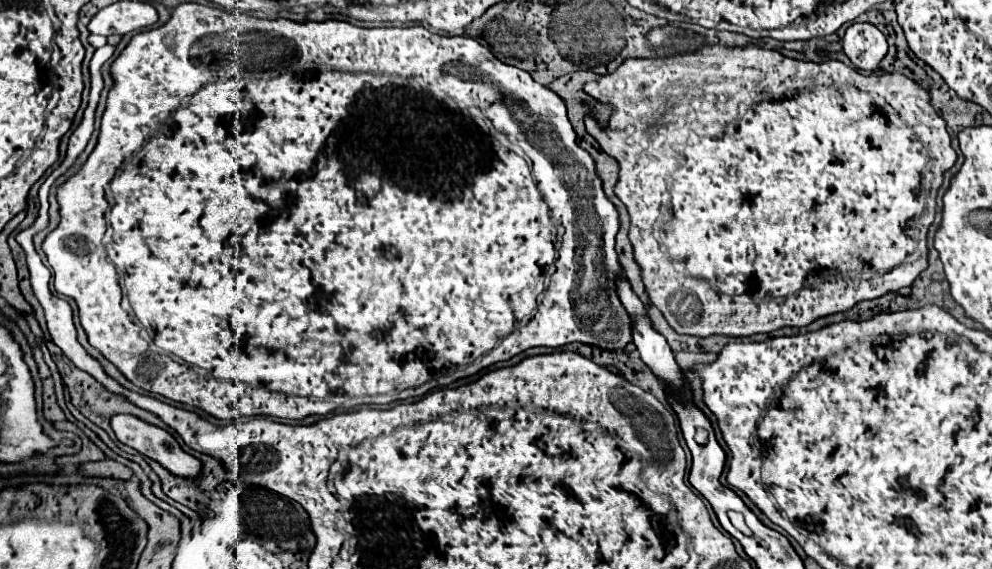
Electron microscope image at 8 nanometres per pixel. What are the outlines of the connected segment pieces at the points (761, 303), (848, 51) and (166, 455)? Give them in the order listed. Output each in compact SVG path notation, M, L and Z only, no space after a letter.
M703 43L695 53L675 53L667 57L657 57L657 59L627 59L623 61L613 73L603 75L597 81L589 81L583 85L583 91L593 97L599 103L605 103L611 107L611 115L607 125L599 125L599 121L593 115L585 115L585 127L587 133L593 135L593 139L601 145L601 149L613 157L619 163L619 181L615 185L615 195L625 203L629 215L631 215L631 229L629 229L629 241L633 245L633 257L637 265L641 267L641 279L645 283L645 289L653 301L653 305L663 313L667 323L679 333L679 335L695 335L695 337L709 337L709 335L729 335L729 337L747 337L755 333L771 333L781 327L805 327L813 323L819 317L833 315L839 311L849 311L855 303L859 301L871 301L877 297L883 297L887 293L897 293L901 287L909 287L919 273L927 269L927 231L935 219L937 211L937 191L943 183L943 173L951 169L957 161L957 153L951 147L951 137L945 129L945 121L941 115L935 111L931 105L931 93L929 89L917 85L913 79L901 75L901 73L881 73L881 75L861 75L855 71L855 67L849 67L841 61L823 61L823 63L811 63L811 61L797 61L791 57L783 57L779 51L771 51L765 47L725 47L719 43Z
M853 23L843 37L843 51L855 67L873 71L887 55L887 39L871 23Z
M117 415L117 417L113 417L111 427L113 427L117 439L119 439L123 445L129 445L129 447L135 449L137 453L141 453L141 455L157 461L157 463L163 465L169 473L173 473L173 475L177 475L177 477L187 477L187 479L197 479L197 477L201 475L201 463L199 463L199 459L195 459L193 455L185 453L185 451L179 447L179 443L175 441L175 437L169 435L167 431L163 431L163 429L159 429L159 427L155 427L155 425L149 425L149 423L141 421L141 419L137 419L137 417L129 417L129 415Z

